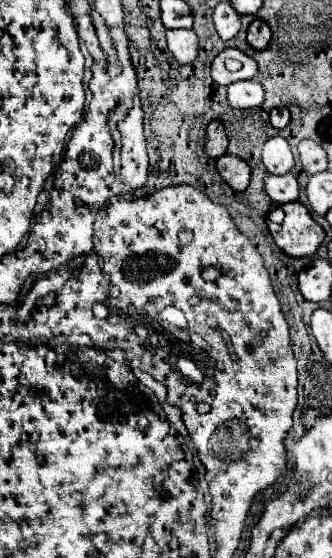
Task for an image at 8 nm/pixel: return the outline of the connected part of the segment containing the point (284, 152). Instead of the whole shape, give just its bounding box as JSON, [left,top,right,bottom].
[263,137,293,175]

